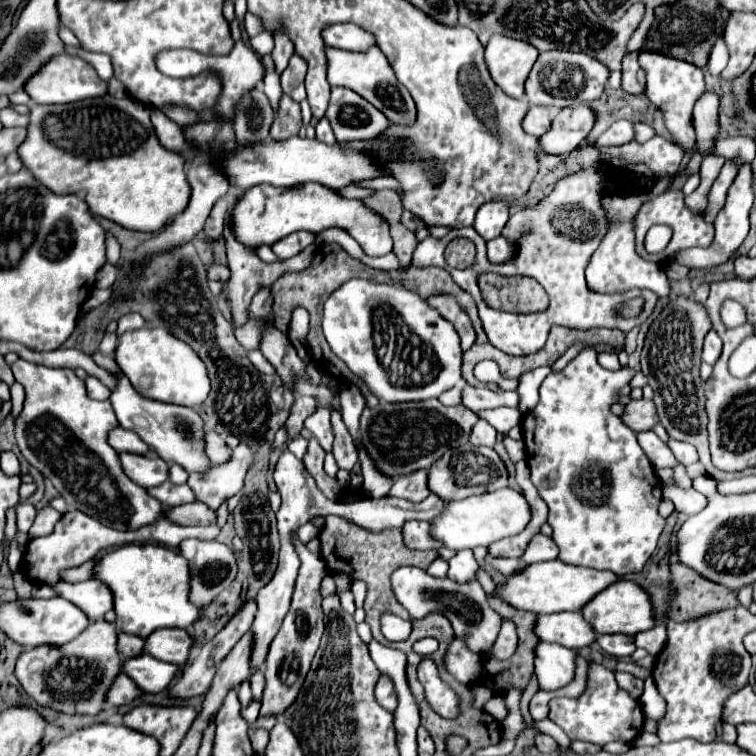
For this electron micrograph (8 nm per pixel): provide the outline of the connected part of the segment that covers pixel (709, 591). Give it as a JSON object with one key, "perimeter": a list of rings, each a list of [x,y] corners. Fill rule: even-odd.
{"perimeter":[[[677,560],[671,562],[671,576],[671,586],[675,590],[669,610],[671,620],[697,620],[701,616],[739,606],[737,592],[707,580]]]}

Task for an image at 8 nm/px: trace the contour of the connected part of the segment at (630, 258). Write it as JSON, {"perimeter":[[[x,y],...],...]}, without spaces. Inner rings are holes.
{"perimeter":[[[663,176],[657,178],[653,188],[645,194],[627,194],[627,192],[611,192],[601,200],[601,208],[605,210],[607,216],[607,234],[603,236],[599,248],[593,252],[593,256],[589,258],[589,264],[585,268],[585,280],[587,286],[593,292],[601,292],[601,294],[611,294],[611,292],[627,292],[631,288],[645,288],[655,292],[657,296],[669,296],[669,280],[665,276],[663,264],[655,264],[649,262],[645,258],[641,258],[635,250],[635,214],[641,208],[641,204],[645,204],[649,200],[649,196],[659,196],[661,192],[667,190],[669,184],[675,182],[677,176]]]}

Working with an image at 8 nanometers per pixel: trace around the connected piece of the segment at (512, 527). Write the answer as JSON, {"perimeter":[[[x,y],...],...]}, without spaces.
{"perimeter":[[[501,488],[497,492],[489,492],[485,496],[469,496],[459,502],[449,502],[447,510],[433,520],[433,536],[443,540],[447,548],[465,550],[475,546],[487,546],[493,540],[501,540],[505,536],[513,536],[521,532],[531,520],[531,508],[525,500],[523,492],[513,488]]]}

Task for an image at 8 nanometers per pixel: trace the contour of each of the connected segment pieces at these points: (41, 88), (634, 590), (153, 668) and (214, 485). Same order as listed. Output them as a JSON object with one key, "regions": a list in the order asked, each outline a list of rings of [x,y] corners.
{"regions":[[[[67,54],[53,56],[35,76],[29,78],[29,84],[25,84],[25,92],[37,104],[71,104],[77,100],[105,96],[107,90],[109,90],[107,82],[101,82],[91,64],[81,60],[79,56],[67,56]]],[[[621,580],[621,584],[613,584],[613,588],[607,588],[597,596],[597,600],[591,600],[583,610],[585,620],[595,628],[597,634],[639,634],[655,626],[655,614],[653,614],[653,602],[651,594],[639,586],[633,580]]],[[[143,654],[137,658],[125,660],[123,672],[127,676],[131,676],[137,682],[137,686],[143,688],[145,692],[157,694],[157,692],[163,692],[175,680],[175,676],[181,672],[181,668],[177,664],[161,662],[161,660],[153,658],[151,654]]],[[[239,444],[233,450],[233,458],[229,464],[213,466],[209,476],[193,476],[189,474],[187,484],[195,493],[196,500],[213,508],[219,508],[225,498],[231,498],[243,488],[245,474],[253,464],[253,450],[247,444]]]]}

